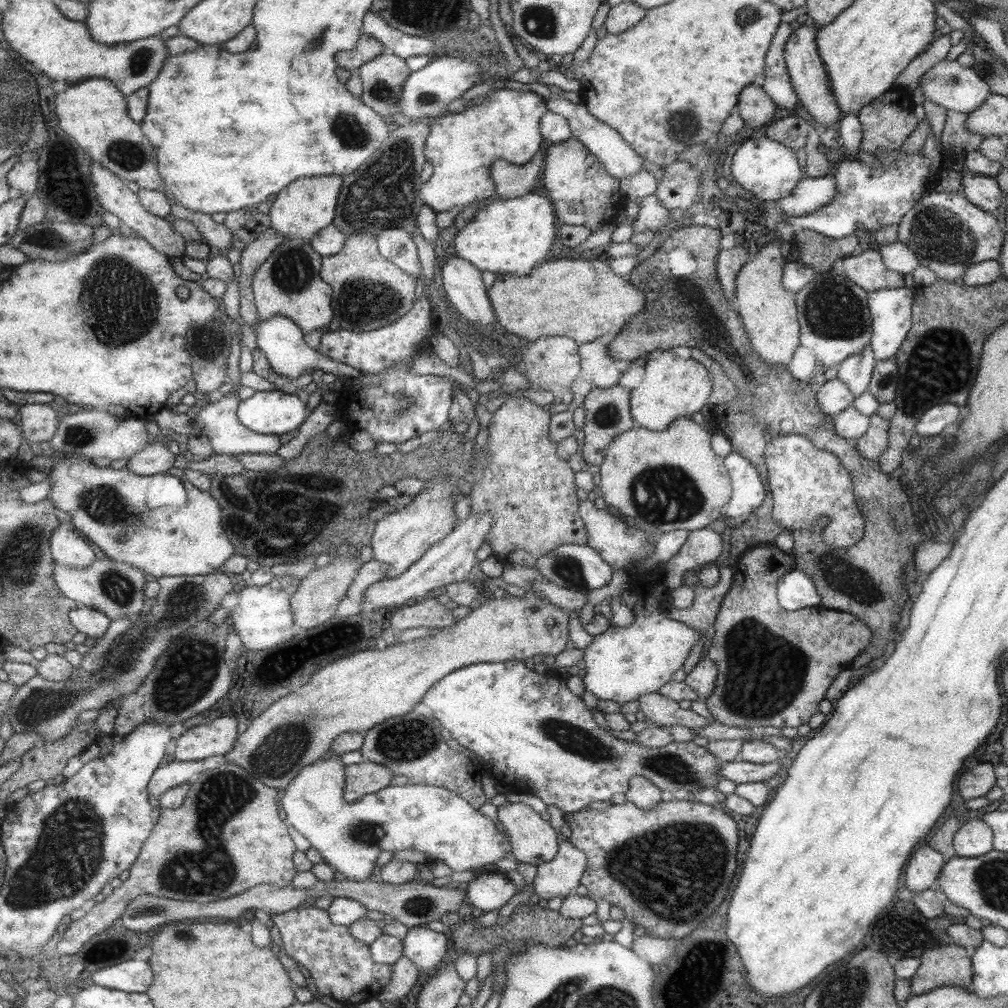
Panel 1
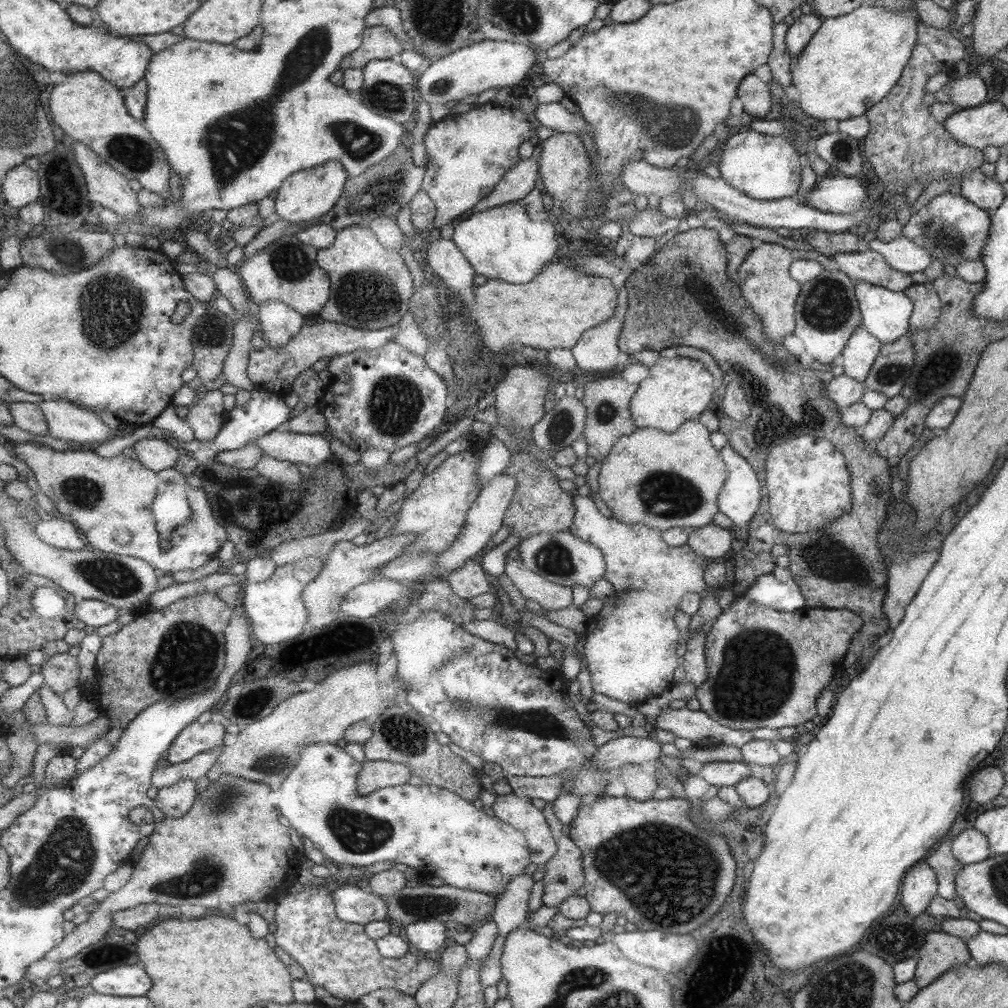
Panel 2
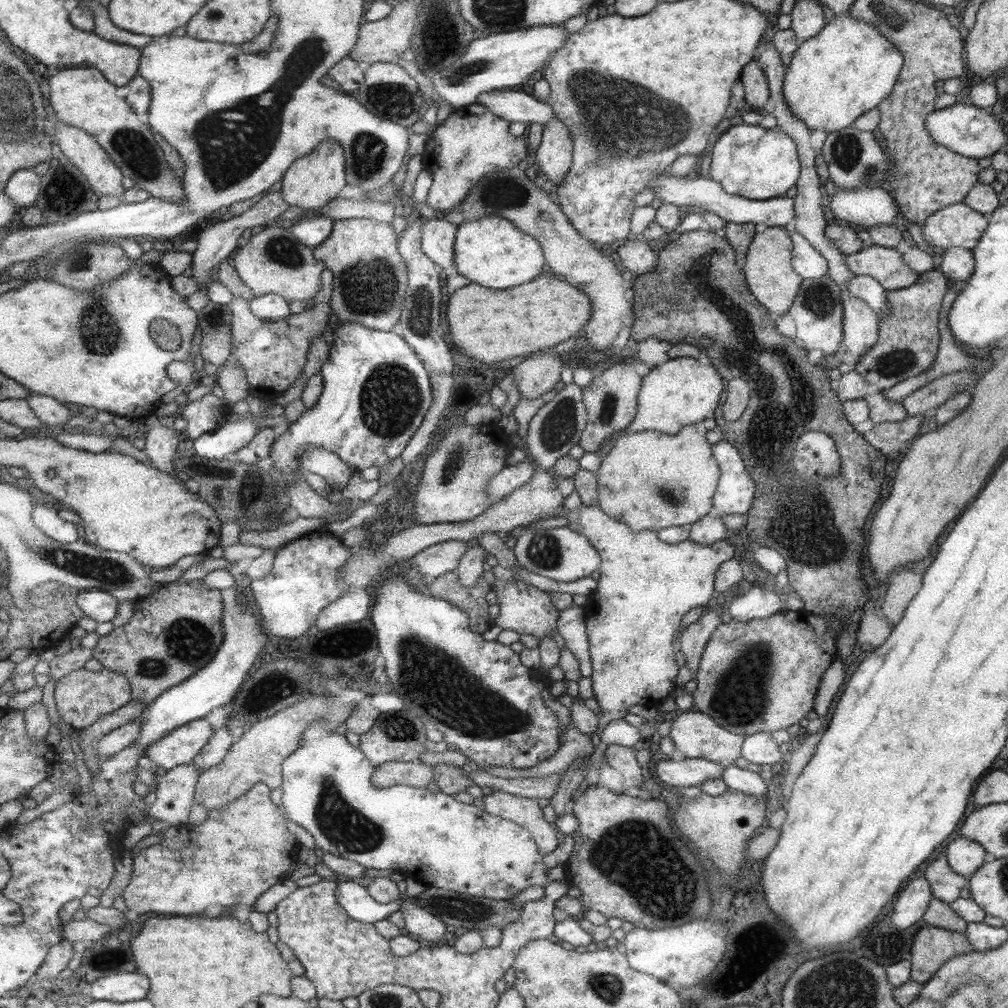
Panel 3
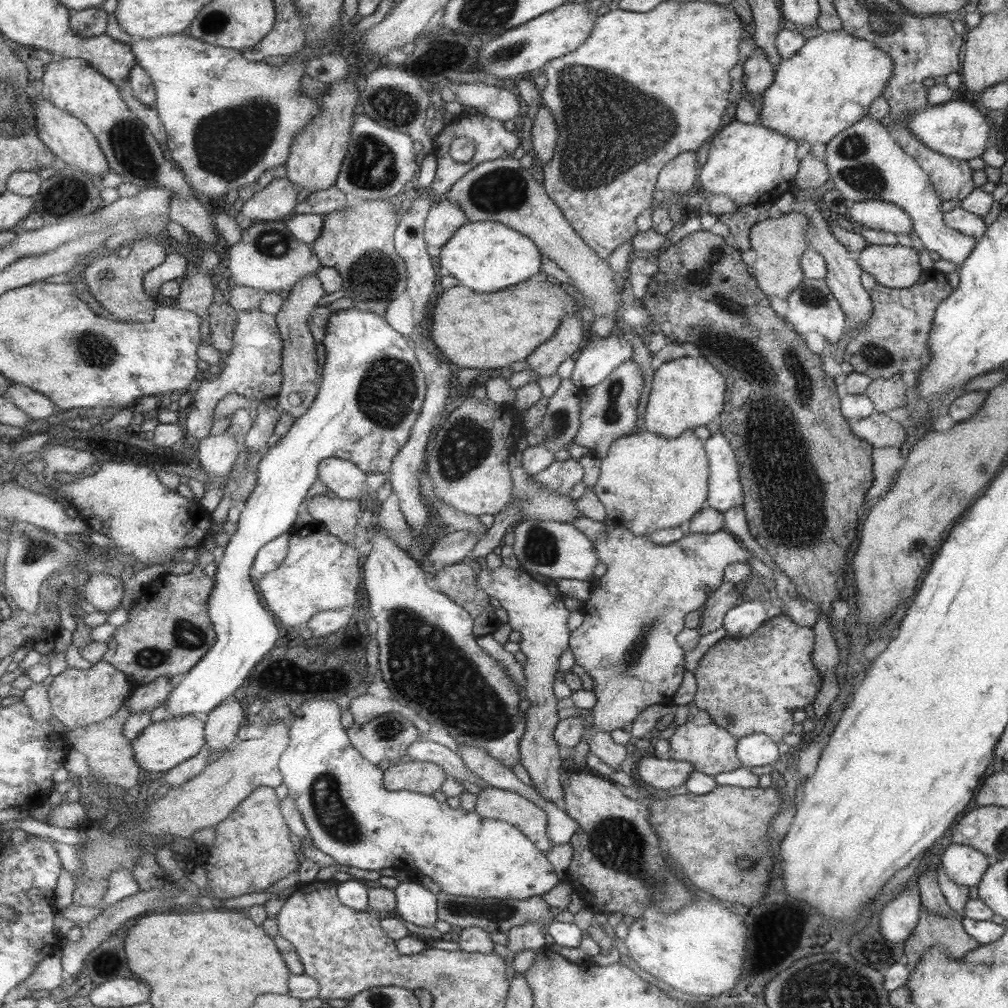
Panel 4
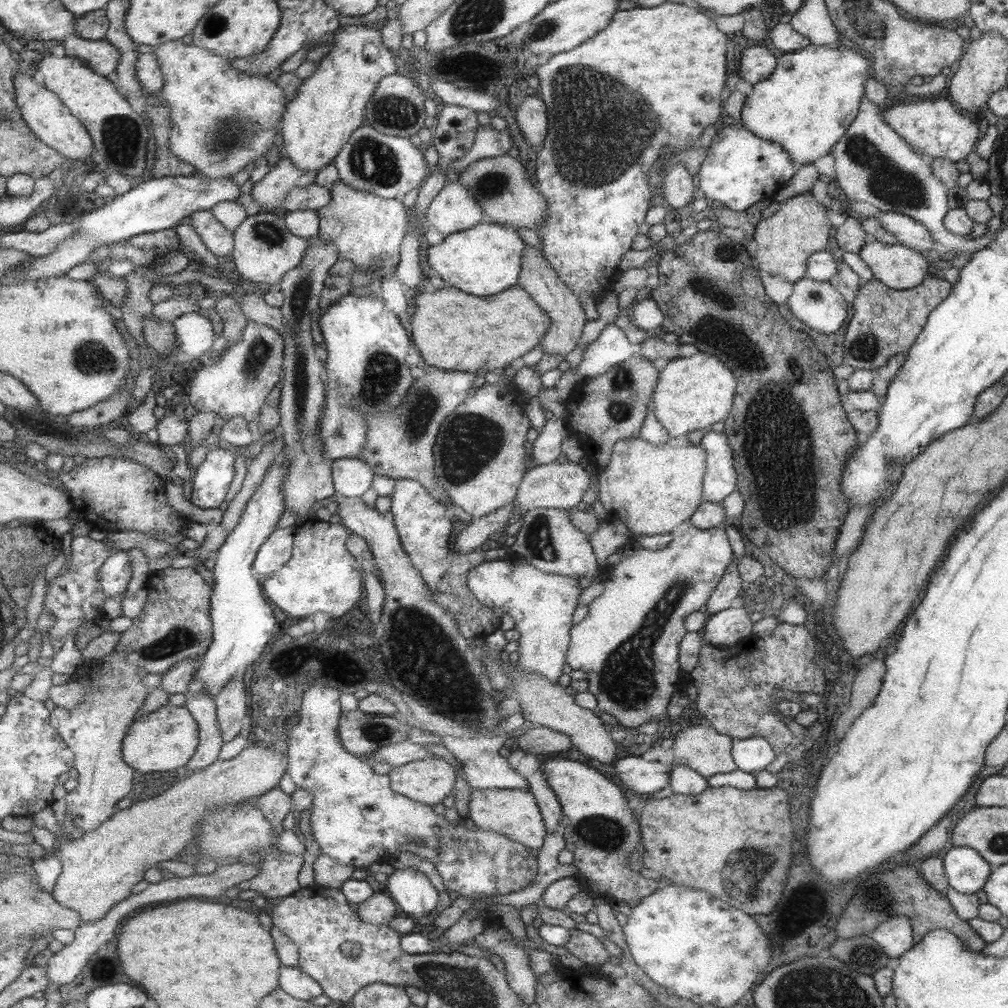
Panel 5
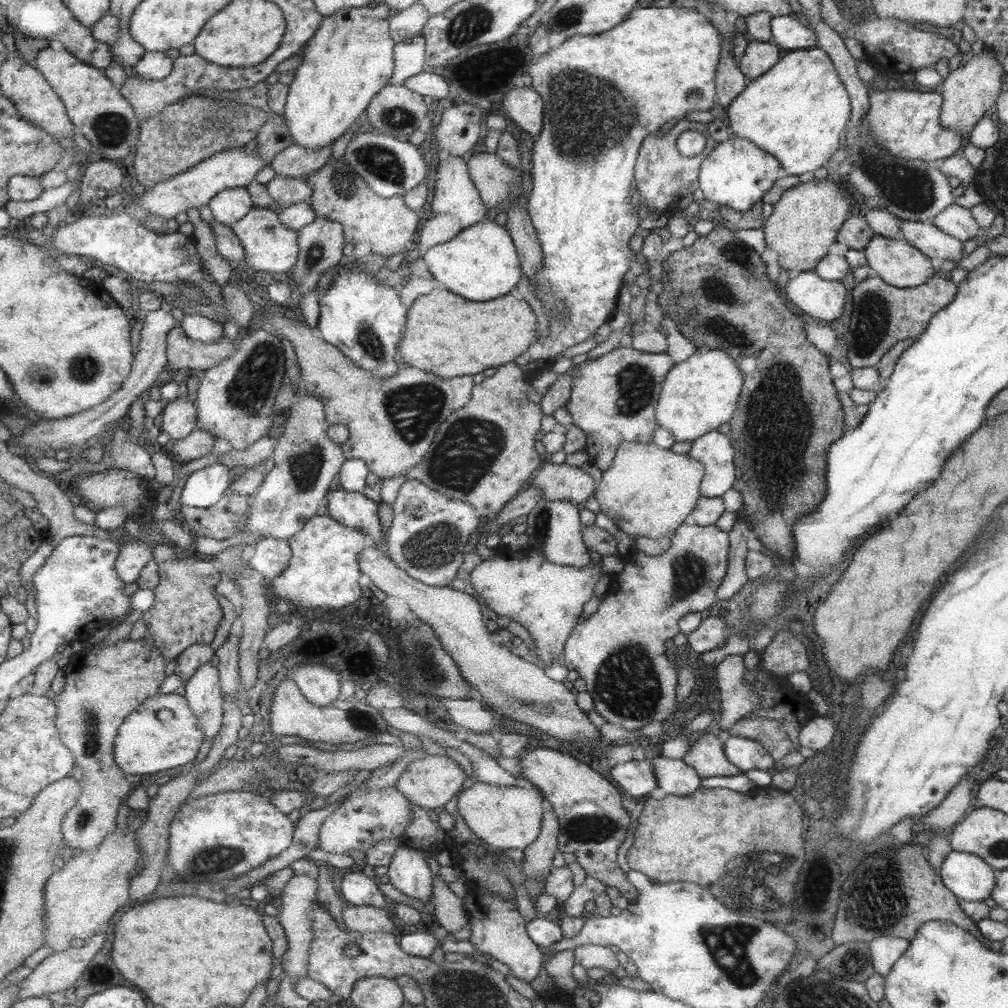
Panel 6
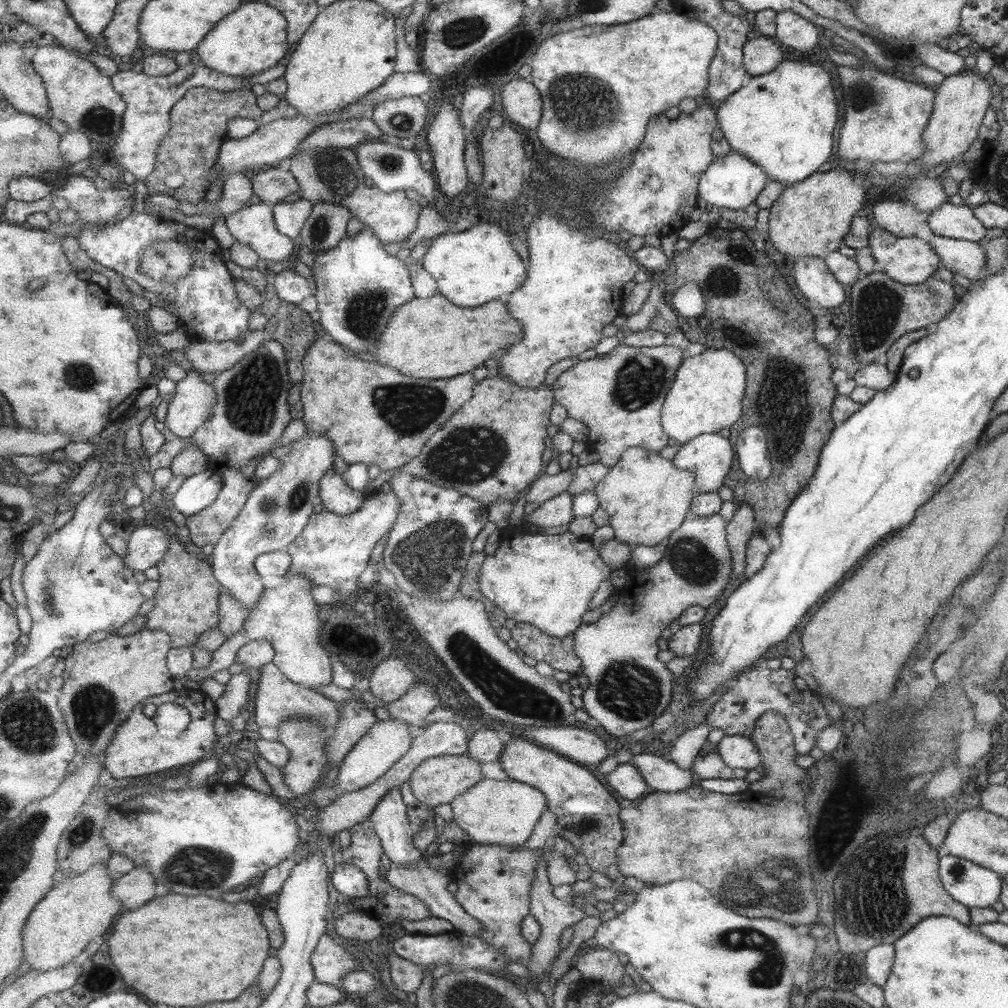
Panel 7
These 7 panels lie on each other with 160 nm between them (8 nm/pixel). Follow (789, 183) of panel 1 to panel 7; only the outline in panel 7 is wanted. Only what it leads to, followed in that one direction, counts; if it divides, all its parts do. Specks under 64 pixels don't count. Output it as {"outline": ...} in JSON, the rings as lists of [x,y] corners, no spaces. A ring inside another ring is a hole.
{"outline":[[[730,150],[727,156],[715,158],[705,169],[700,176],[698,194],[707,206],[715,206],[717,209],[741,210],[755,202],[756,196],[763,190],[767,180],[769,180],[768,175],[761,166],[753,164],[747,156]]]}

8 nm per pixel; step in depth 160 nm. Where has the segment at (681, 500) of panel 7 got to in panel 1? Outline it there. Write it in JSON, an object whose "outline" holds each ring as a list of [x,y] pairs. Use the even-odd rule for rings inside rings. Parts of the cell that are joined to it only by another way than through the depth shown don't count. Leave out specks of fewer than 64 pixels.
{"outline":[[[690,418],[674,419],[661,432],[636,426],[622,432],[608,444],[604,462],[599,465],[598,495],[603,498],[608,510],[615,514],[633,518],[634,526],[647,534],[657,535],[670,530],[702,529],[719,519],[724,513],[725,505],[732,496],[732,481],[725,468],[724,460],[711,448],[710,434],[704,427]]]}

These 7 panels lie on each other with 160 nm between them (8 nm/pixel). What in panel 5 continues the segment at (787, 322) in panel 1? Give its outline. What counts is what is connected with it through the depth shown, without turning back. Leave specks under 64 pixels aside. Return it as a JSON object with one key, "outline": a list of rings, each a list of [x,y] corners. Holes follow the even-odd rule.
{"outline":[[[807,191],[792,196],[789,200],[780,203],[779,209],[773,214],[764,215],[763,219],[757,223],[752,237],[756,242],[755,260],[757,261],[756,269],[761,272],[767,272],[771,276],[781,276],[787,282],[793,284],[797,280],[803,279],[805,275],[806,263],[814,252],[823,251],[827,238],[829,238],[829,220],[825,216],[826,206],[821,206],[819,202],[813,200],[811,192]]]}

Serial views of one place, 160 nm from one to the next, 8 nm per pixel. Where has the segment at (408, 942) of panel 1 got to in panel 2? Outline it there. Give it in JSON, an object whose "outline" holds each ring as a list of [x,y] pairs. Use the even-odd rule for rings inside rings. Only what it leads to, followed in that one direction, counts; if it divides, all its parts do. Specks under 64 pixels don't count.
{"outline":[[[439,921],[412,922],[406,927],[406,937],[408,942],[425,954],[437,952],[439,948],[448,946],[447,927]]]}

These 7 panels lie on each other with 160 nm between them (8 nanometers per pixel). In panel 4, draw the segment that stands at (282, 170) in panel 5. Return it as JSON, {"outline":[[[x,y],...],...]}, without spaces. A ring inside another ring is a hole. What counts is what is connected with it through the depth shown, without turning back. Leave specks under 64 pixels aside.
{"outline":[[[289,177],[272,180],[264,189],[257,191],[254,197],[251,197],[243,204],[241,213],[247,218],[254,221],[281,220],[285,214],[294,212],[294,208],[298,205],[299,192],[301,187],[295,184]]]}

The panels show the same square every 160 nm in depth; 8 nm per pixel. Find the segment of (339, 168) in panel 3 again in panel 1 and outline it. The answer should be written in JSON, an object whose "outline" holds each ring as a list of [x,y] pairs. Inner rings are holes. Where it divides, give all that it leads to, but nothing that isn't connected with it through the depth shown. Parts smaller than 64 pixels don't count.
{"outline":[[[337,175],[295,179],[295,182],[278,193],[274,200],[270,212],[272,227],[284,234],[286,238],[298,238],[311,242],[319,231],[323,231],[335,220],[343,185],[344,177]]]}

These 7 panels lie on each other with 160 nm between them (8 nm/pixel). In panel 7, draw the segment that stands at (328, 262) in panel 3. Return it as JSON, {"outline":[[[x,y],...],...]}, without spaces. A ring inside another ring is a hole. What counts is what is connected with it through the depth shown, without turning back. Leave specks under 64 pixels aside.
{"outline":[[[333,147],[321,151],[303,151],[290,160],[289,170],[298,180],[299,195],[313,204],[335,203],[350,208],[352,215],[371,227],[385,243],[401,242],[415,232],[419,214],[424,206],[409,198],[405,190],[385,192],[365,184],[366,174],[360,165],[356,150]]]}

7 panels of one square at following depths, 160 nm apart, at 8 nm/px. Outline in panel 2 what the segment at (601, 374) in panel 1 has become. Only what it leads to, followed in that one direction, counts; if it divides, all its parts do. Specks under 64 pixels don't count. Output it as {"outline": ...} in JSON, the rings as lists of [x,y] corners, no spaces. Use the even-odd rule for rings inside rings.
{"outline":[[[613,313],[605,324],[589,328],[580,335],[579,340],[570,348],[573,360],[577,366],[583,369],[584,373],[573,375],[571,379],[576,386],[584,386],[586,382],[605,379],[600,372],[606,372],[607,377],[618,373],[620,366],[617,363],[617,347],[619,332],[622,324],[619,318]]]}

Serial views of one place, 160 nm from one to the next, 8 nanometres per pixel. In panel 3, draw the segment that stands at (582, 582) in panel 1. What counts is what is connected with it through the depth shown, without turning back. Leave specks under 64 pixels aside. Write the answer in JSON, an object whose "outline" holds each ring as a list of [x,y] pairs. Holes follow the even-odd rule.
{"outline":[[[538,527],[520,531],[513,550],[517,560],[528,571],[551,578],[558,583],[573,582],[579,578],[589,577],[597,570],[600,559],[590,542],[578,532],[566,527]]]}

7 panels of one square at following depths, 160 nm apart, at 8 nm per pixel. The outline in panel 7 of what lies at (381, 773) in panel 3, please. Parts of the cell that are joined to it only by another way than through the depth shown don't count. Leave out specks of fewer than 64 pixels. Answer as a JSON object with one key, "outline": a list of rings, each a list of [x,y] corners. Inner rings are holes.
{"outline":[[[467,755],[463,756],[441,756],[428,759],[423,762],[411,776],[410,785],[419,802],[425,802],[431,807],[449,804],[458,796],[469,792],[470,788],[477,786],[484,780],[481,764]]]}

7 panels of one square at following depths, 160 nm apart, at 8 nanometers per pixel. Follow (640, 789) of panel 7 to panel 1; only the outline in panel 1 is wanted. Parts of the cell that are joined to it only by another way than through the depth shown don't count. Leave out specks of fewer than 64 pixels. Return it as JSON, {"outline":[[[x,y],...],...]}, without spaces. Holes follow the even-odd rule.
{"outline":[[[739,759],[721,763],[720,779],[727,779],[735,785],[761,782],[766,784],[768,779],[774,778],[781,768],[779,762],[765,765],[750,764]]]}

